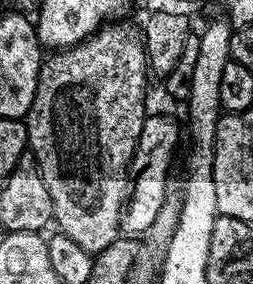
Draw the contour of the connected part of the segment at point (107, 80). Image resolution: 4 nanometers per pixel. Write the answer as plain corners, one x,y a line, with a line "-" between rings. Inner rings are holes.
111,22
106,26
99,29
99,31
94,32
94,34
87,40
82,40
80,44
74,44
71,48
64,48
62,50
56,51
54,54
48,55
44,59
43,67
39,70
39,81
37,82
37,90
35,91
35,97
33,98
33,106
28,110
25,123
27,125
27,148
35,156
35,161
39,167
39,173
41,178
45,178
45,186
49,186
49,198
53,198
53,220
57,225
59,223
58,231
64,236
73,238
73,242
77,242
77,246
81,246
81,250
85,250
89,253
97,253
101,250
105,250
105,246
109,246
113,241
120,239
121,233
119,231
119,214
123,211
125,207
125,197
127,194
127,189
129,187
127,182
127,170
131,167
131,159
135,153
135,147
137,142
141,138
141,126
143,125
145,119
145,111
143,112
143,91
147,88
147,80
149,81
149,69
147,66
147,51
143,48
143,38
138,27
130,28
127,24
119,24
123,22

